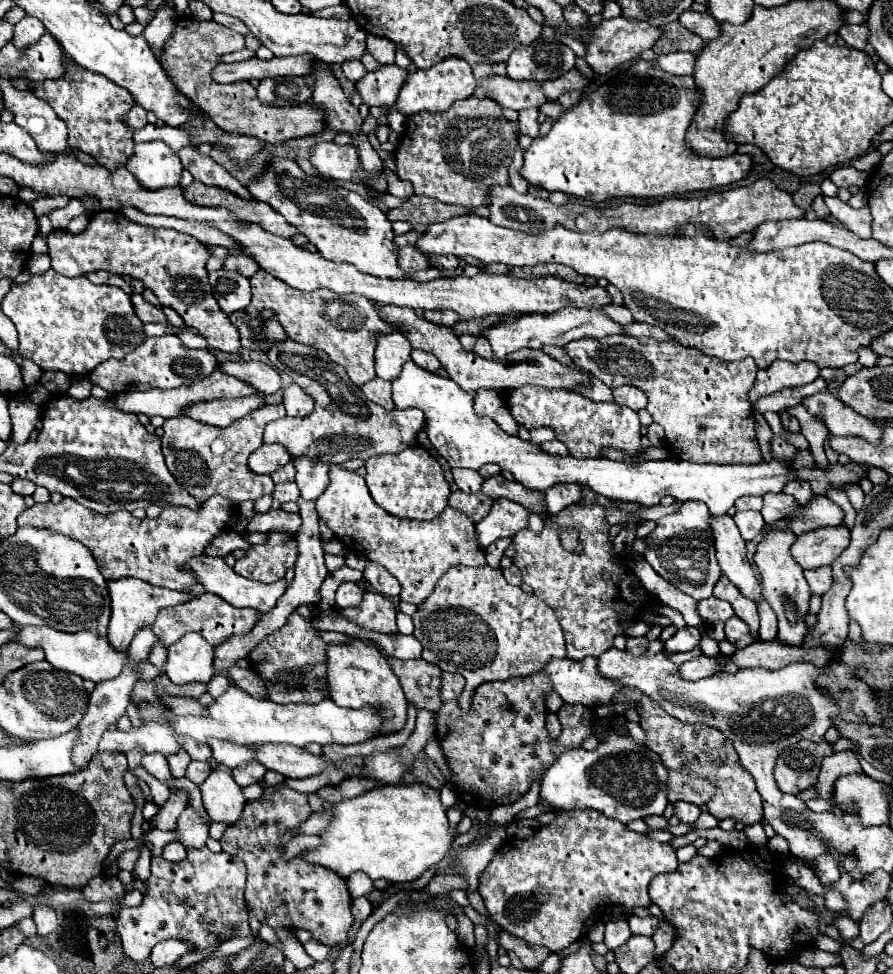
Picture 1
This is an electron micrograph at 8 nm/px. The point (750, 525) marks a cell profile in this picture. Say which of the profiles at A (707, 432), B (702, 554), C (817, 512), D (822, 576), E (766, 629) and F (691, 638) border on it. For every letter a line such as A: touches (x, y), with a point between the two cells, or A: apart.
A: apart
B: apart
C: apart
D: apart
E: apart
F: apart

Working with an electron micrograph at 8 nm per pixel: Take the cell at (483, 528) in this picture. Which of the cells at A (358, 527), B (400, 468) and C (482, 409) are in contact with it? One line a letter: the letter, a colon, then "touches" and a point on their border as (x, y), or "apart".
A: touches (476, 536)
B: apart
C: apart

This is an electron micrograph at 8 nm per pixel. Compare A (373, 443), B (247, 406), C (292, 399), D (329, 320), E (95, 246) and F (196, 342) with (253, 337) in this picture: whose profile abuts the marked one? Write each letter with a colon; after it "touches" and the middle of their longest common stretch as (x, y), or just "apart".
A: touches (275, 341)
B: apart
C: apart
D: touches (281, 325)
E: touches (237, 330)
F: apart

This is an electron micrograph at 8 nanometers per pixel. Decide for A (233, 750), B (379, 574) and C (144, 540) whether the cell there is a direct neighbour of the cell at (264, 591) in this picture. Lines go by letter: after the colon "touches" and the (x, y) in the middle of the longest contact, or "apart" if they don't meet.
A: apart
B: apart
C: touches (188, 570)

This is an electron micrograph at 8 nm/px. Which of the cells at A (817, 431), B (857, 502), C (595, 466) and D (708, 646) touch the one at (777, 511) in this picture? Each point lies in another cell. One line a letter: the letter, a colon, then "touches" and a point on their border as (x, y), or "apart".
A: apart
B: apart
C: touches (772, 492)
D: apart

